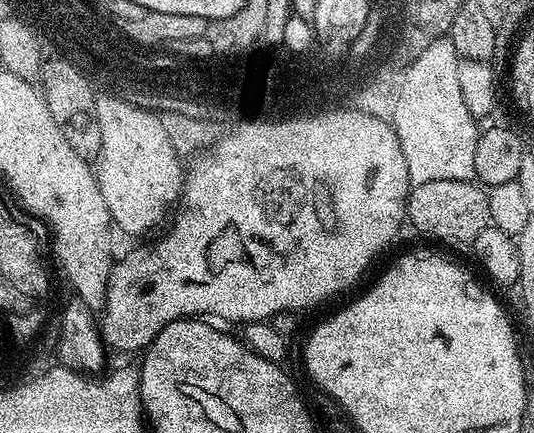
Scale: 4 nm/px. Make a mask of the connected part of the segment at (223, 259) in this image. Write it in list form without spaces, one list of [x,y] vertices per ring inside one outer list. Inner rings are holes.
[[[321,116],[319,122],[295,122],[293,124],[284,124],[276,126],[273,124],[244,124],[242,128],[237,128],[237,132],[233,132],[233,136],[229,136],[229,140],[220,140],[217,144],[218,149],[214,152],[211,159],[203,159],[201,164],[195,165],[194,169],[187,172],[184,177],[184,191],[180,195],[179,207],[176,209],[177,217],[173,220],[173,228],[169,228],[165,232],[162,240],[157,240],[154,244],[145,244],[142,248],[133,248],[125,257],[118,259],[113,265],[111,274],[109,275],[109,285],[107,286],[107,294],[105,295],[105,307],[99,312],[99,327],[101,330],[101,338],[105,341],[110,349],[116,350],[121,354],[137,354],[148,348],[149,344],[159,334],[159,330],[163,330],[165,324],[169,324],[172,320],[183,320],[186,318],[213,318],[209,316],[218,316],[221,320],[226,320],[229,324],[238,324],[244,326],[246,324],[259,324],[268,321],[280,312],[291,312],[301,314],[304,308],[313,308],[316,304],[321,304],[324,300],[332,298],[336,292],[341,292],[344,288],[349,288],[365,271],[369,268],[369,263],[392,242],[397,236],[397,231],[401,228],[401,223],[406,223],[405,203],[409,201],[409,174],[405,171],[405,164],[401,164],[401,152],[397,152],[397,140],[393,140],[393,132],[389,132],[389,128],[385,128],[385,124],[377,124],[377,120],[368,120],[361,116]]]

